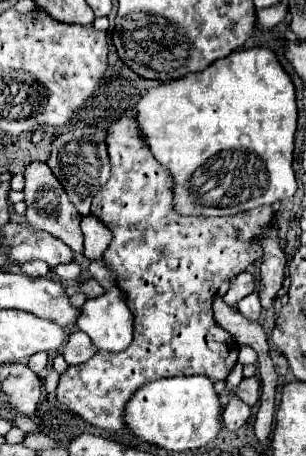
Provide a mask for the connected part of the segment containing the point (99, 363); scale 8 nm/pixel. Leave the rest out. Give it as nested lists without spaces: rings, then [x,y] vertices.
[[[120,118],[116,120],[110,128],[108,128],[108,136],[106,136],[106,146],[108,146],[108,156],[110,156],[110,178],[108,182],[102,186],[102,190],[94,196],[92,200],[92,214],[98,216],[112,232],[112,242],[110,246],[106,248],[102,260],[104,264],[114,272],[116,276],[116,286],[122,290],[124,298],[126,298],[126,306],[130,308],[132,316],[134,316],[134,340],[130,344],[130,348],[114,354],[114,352],[96,352],[88,362],[84,364],[78,364],[78,366],[68,366],[68,370],[64,374],[60,374],[60,384],[56,388],[56,398],[58,402],[66,404],[72,412],[76,412],[78,416],[82,416],[86,422],[90,422],[92,426],[98,426],[98,428],[104,428],[104,430],[122,430],[124,428],[124,406],[126,402],[130,400],[130,396],[144,384],[152,382],[152,380],[158,380],[158,378],[170,378],[170,376],[208,376],[210,380],[218,382],[218,380],[226,380],[226,376],[230,374],[230,370],[234,368],[236,360],[238,360],[238,344],[232,340],[232,336],[220,328],[214,318],[212,318],[212,300],[218,292],[218,286],[224,282],[224,280],[232,280],[234,276],[238,276],[240,272],[244,272],[250,264],[254,264],[260,256],[262,256],[262,246],[256,242],[258,238],[264,236],[264,230],[266,226],[272,224],[274,220],[274,210],[272,206],[260,206],[260,208],[254,208],[254,210],[248,210],[248,212],[240,212],[240,214],[234,214],[234,216],[222,216],[222,218],[204,218],[204,216],[180,216],[176,214],[174,210],[174,182],[172,182],[172,176],[170,172],[166,172],[166,168],[162,168],[162,164],[158,164],[158,160],[152,156],[150,152],[150,146],[146,144],[146,140],[142,140],[140,132],[138,132],[138,122],[136,118]]]

